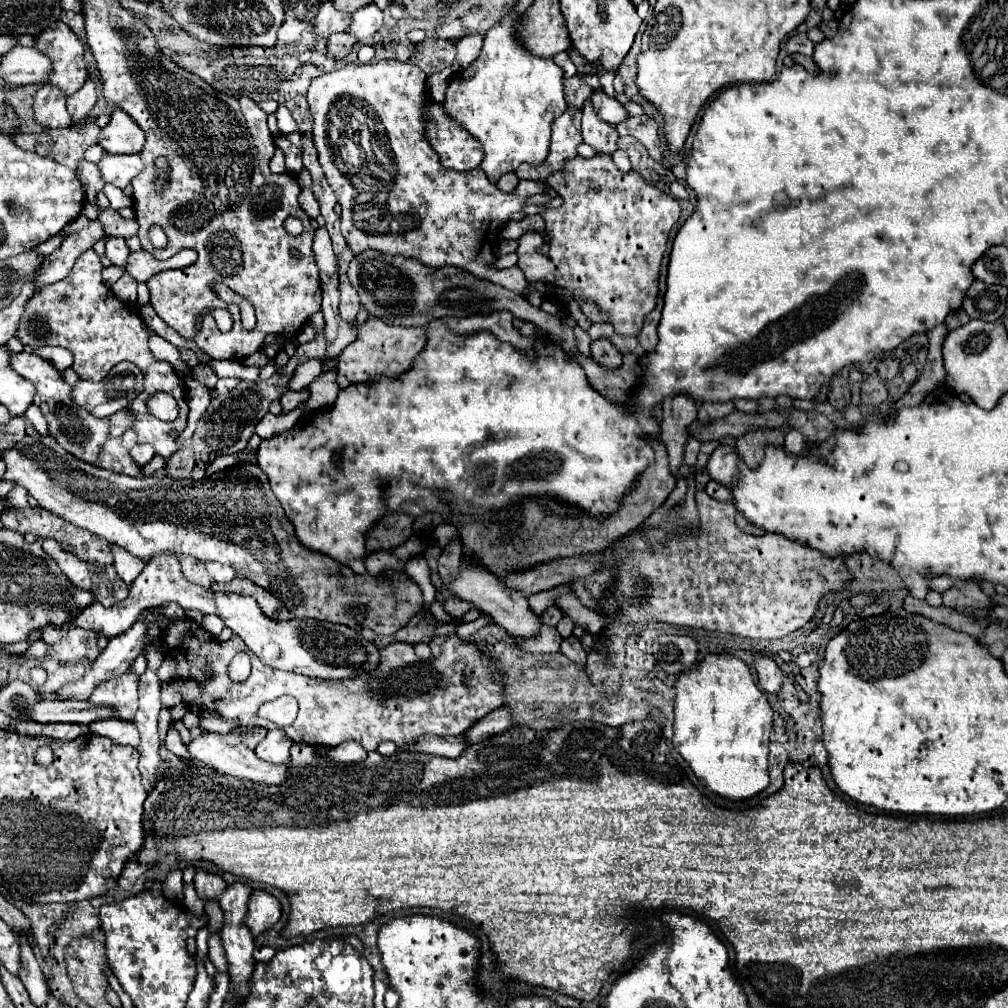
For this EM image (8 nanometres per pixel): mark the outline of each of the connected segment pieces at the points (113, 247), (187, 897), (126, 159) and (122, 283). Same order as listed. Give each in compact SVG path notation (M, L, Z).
M108 238L108 242L106 242L106 256L110 258L110 262L114 266L126 270L128 254L130 254L130 248L126 246L124 238Z
M193 884L184 885L184 907L195 916L200 917L204 913L204 902L198 898Z
M104 154L102 160L98 162L98 168L102 172L104 182L124 190L132 182L132 178L136 178L142 172L142 158L140 154L128 154L128 156Z
M124 274L114 286L112 286L112 292L116 298L120 298L124 304L134 304L136 302L136 286L138 282L132 280L128 274Z

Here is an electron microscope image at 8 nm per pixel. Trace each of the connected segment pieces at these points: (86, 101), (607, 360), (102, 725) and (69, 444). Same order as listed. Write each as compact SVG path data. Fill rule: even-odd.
M88 78L84 82L84 86L68 98L68 112L72 114L72 120L78 122L88 116L88 112L94 108L94 104L96 104L96 82L92 78Z
M600 338L600 340L594 340L590 344L590 350L592 350L592 358L596 362L600 362L602 366L608 366L608 368L618 368L622 364L622 354L616 350L616 346L608 340L608 338Z
M108 718L90 724L90 730L98 736L106 736L120 746L137 748L140 743L140 734L134 723L130 721Z
M18 352L12 356L10 360L12 368L24 376L26 380L30 380L36 388L36 396L34 396L34 404L42 410L42 414L46 416L48 422L48 432L56 438L56 442L70 452L72 456L78 456L78 460L84 460L88 464L96 464L96 460L100 458L102 446L108 440L108 430L110 430L110 422L108 418L94 418L90 412L86 412L84 408L80 408L70 392L72 386L66 384L66 380L62 378L62 372L58 372L48 360L32 354L32 352Z

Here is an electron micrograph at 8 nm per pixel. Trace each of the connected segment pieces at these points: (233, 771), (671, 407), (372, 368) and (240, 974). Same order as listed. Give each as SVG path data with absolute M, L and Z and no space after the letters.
M236 728L228 734L214 734L214 732L204 732L196 738L192 738L186 744L186 750L190 752L192 758L200 760L206 766L212 766L224 774L236 776L236 778L246 778L254 782L266 782L266 784L280 784L286 778L286 766L284 764L268 764L260 758L254 756L254 750L248 750L242 742L244 734L250 734L254 728Z
M674 396L666 398L662 404L664 416L662 416L662 432L660 440L664 440L668 448L668 458L672 464L672 472L676 472L676 478L680 478L680 464L684 462L684 446L690 438L690 424L696 420L696 404L688 396Z
M370 316L366 324L360 326L358 338L346 346L340 356L336 358L336 370L344 374L352 384L358 382L370 382L374 380L376 374L386 374L386 376L396 376L400 372L406 372L416 354L424 348L426 344L426 332L424 328L402 328L402 326L388 326L382 320Z
M234 884L234 886L228 886L228 890L220 896L220 908L224 912L224 926L222 926L222 944L224 944L224 950L226 950L226 958L228 958L228 964L230 964L230 980L234 982L234 992L236 992L236 1002L240 1002L246 994L248 994L248 980L252 976L252 970L254 970L254 960L252 960L252 950L254 950L254 938L252 938L252 932L250 928L244 924L244 916L246 916L246 910L248 910L248 900L250 900L250 894L252 894L252 888L246 886L246 884Z

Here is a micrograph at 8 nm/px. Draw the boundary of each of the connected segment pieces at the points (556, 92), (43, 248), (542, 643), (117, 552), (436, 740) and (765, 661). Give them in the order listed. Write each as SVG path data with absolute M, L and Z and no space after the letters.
M510 6L506 14L500 18L496 26L492 26L484 36L484 46L476 62L472 62L468 68L460 70L450 78L444 106L448 108L448 114L462 124L472 136L476 136L484 150L484 160L480 168L488 174L492 182L498 182L498 178L506 172L514 172L522 162L528 164L540 164L548 156L550 146L550 124L554 118L558 118L566 108L566 100L562 94L562 68L552 58L540 58L528 50L524 50L522 40L518 38L516 24L522 18L522 14L516 12L516 6Z
M60 232L60 234L56 234L52 240L46 240L44 244L40 244L40 246L36 246L34 250L36 252L44 252L44 256L48 256L48 254L52 254L56 248L60 248L60 244L62 244L62 240L64 240L64 234Z
M542 626L540 632L534 638L530 638L530 640L526 640L526 638L516 638L516 640L522 644L524 650L542 652L542 654L558 652L560 644L562 644L562 636L558 634L556 628L550 628L550 626Z
M110 546L110 554L112 554L112 558L114 558L116 574L120 574L126 584L130 584L130 582L138 576L138 572L144 568L144 562L134 560L134 558L128 556L128 552L124 552L120 546Z
M424 736L424 740L420 740L420 744L416 744L414 748L428 754L456 758L464 754L468 744L464 736Z
M760 658L756 662L756 672L758 672L758 682L766 692L778 692L782 684L782 672L776 666L774 660L770 658Z

